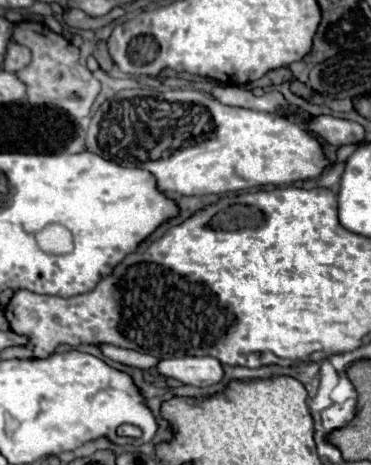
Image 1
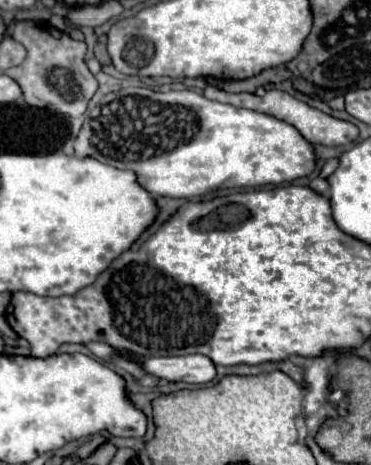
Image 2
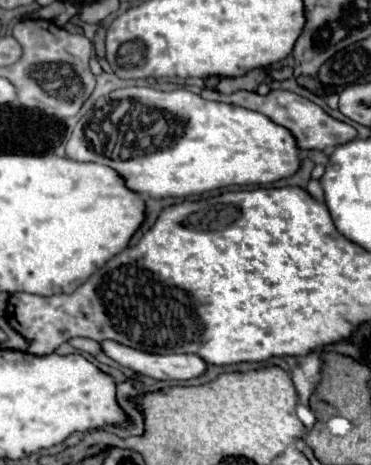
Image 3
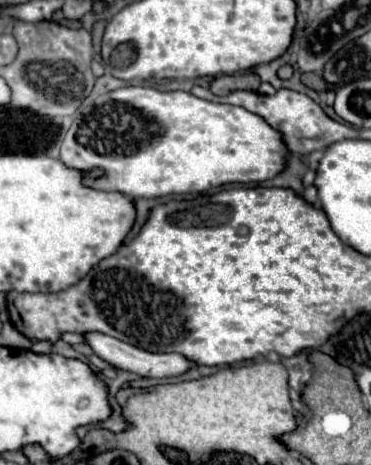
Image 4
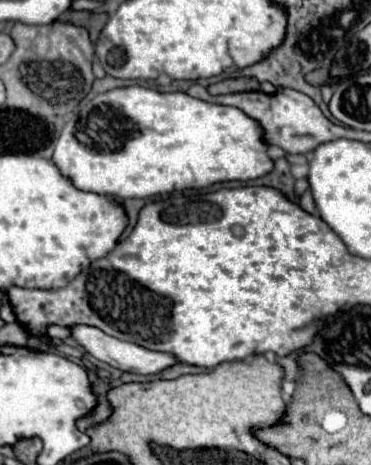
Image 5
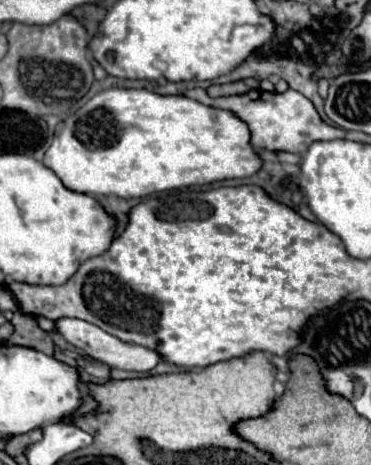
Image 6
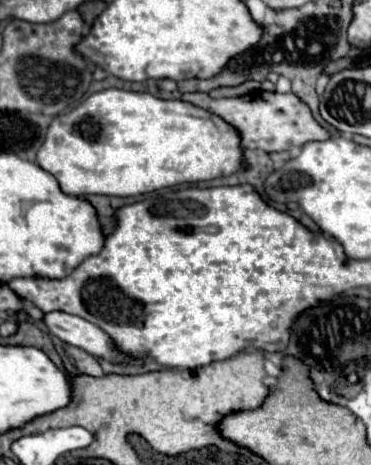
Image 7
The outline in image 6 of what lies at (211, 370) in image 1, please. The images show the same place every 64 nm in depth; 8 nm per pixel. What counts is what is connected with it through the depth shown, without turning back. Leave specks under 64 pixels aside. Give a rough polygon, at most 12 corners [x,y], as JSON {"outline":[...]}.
{"outline":[[62,318],[58,332],[110,368],[150,372],[160,356],[102,328]]}

